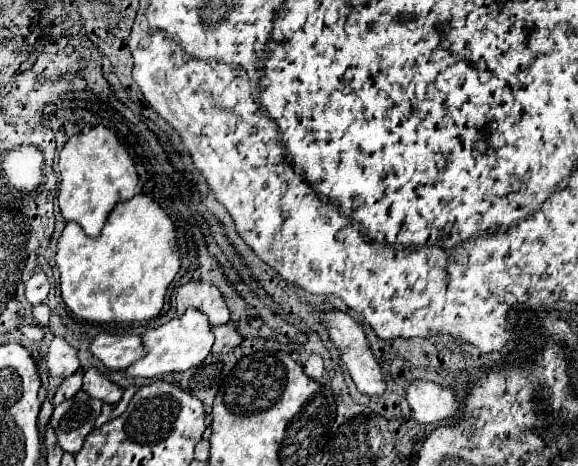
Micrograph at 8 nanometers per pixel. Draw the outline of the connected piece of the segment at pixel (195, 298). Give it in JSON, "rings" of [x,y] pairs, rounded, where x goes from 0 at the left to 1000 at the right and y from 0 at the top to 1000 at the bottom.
{"rings":[[[324,605],[306,618],[306,678],[317,678],[327,657],[355,670],[365,687],[365,700],[396,691],[396,661],[389,639],[365,605]]]}

